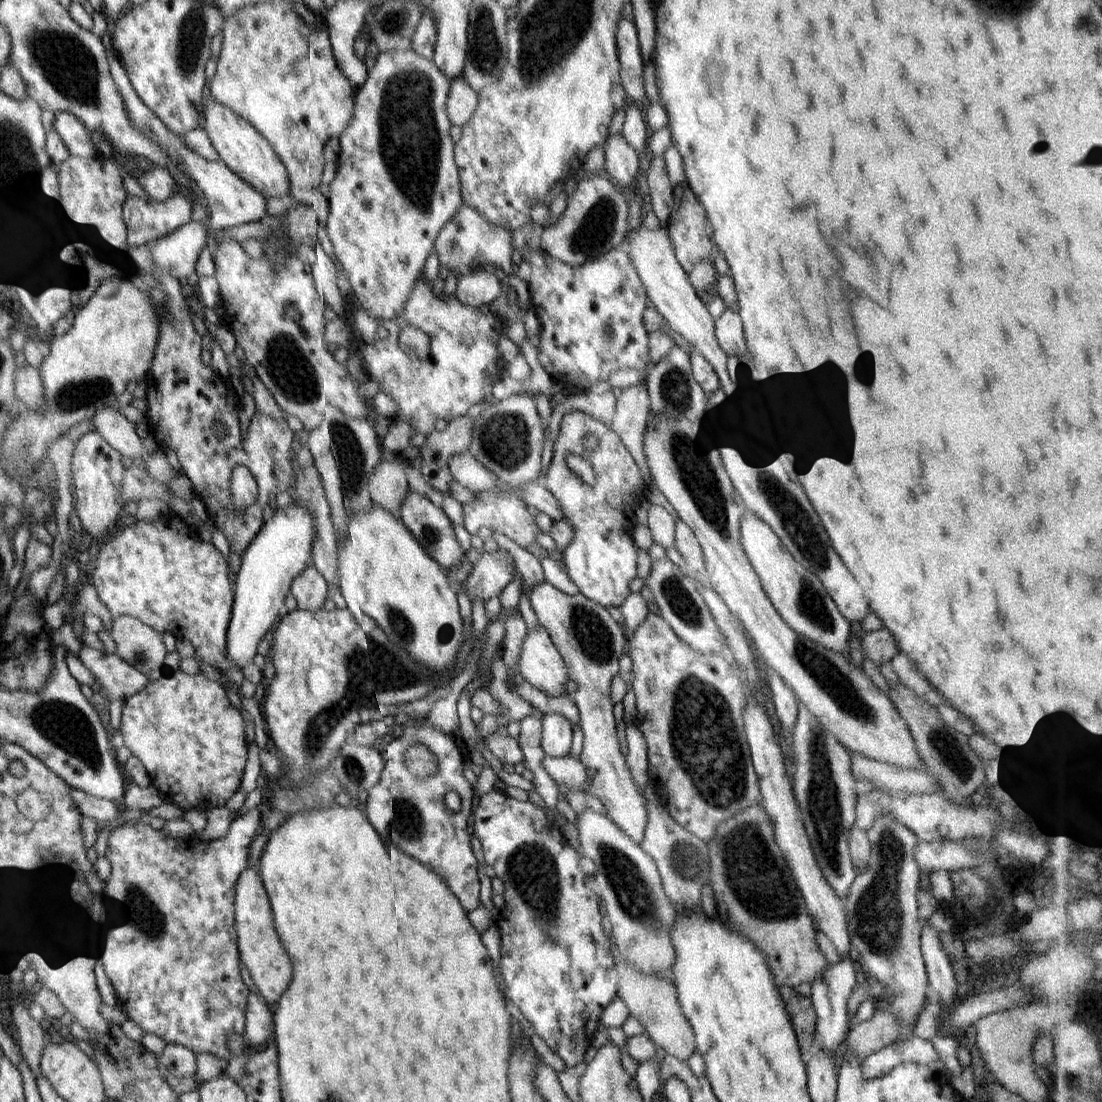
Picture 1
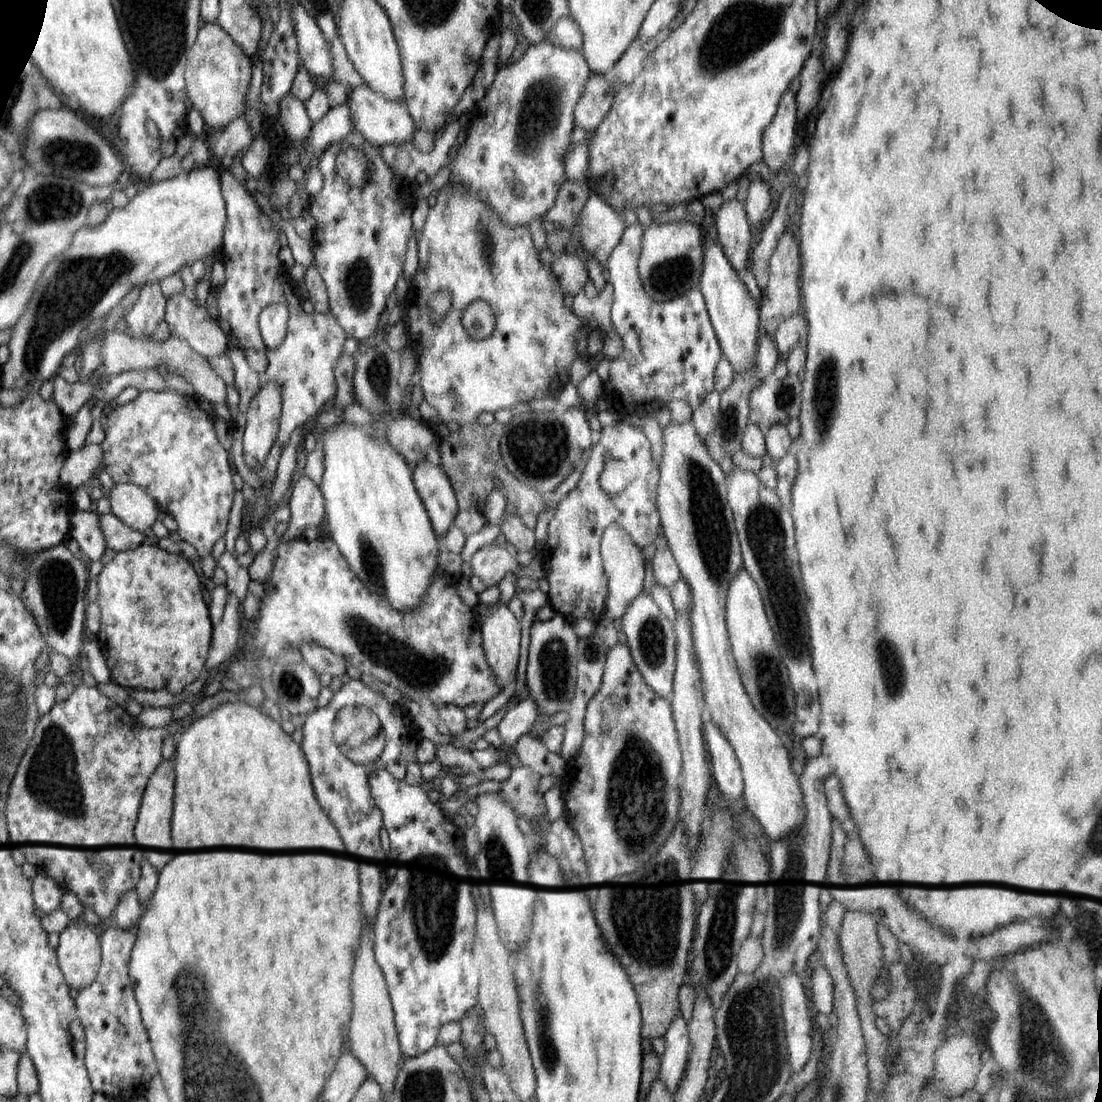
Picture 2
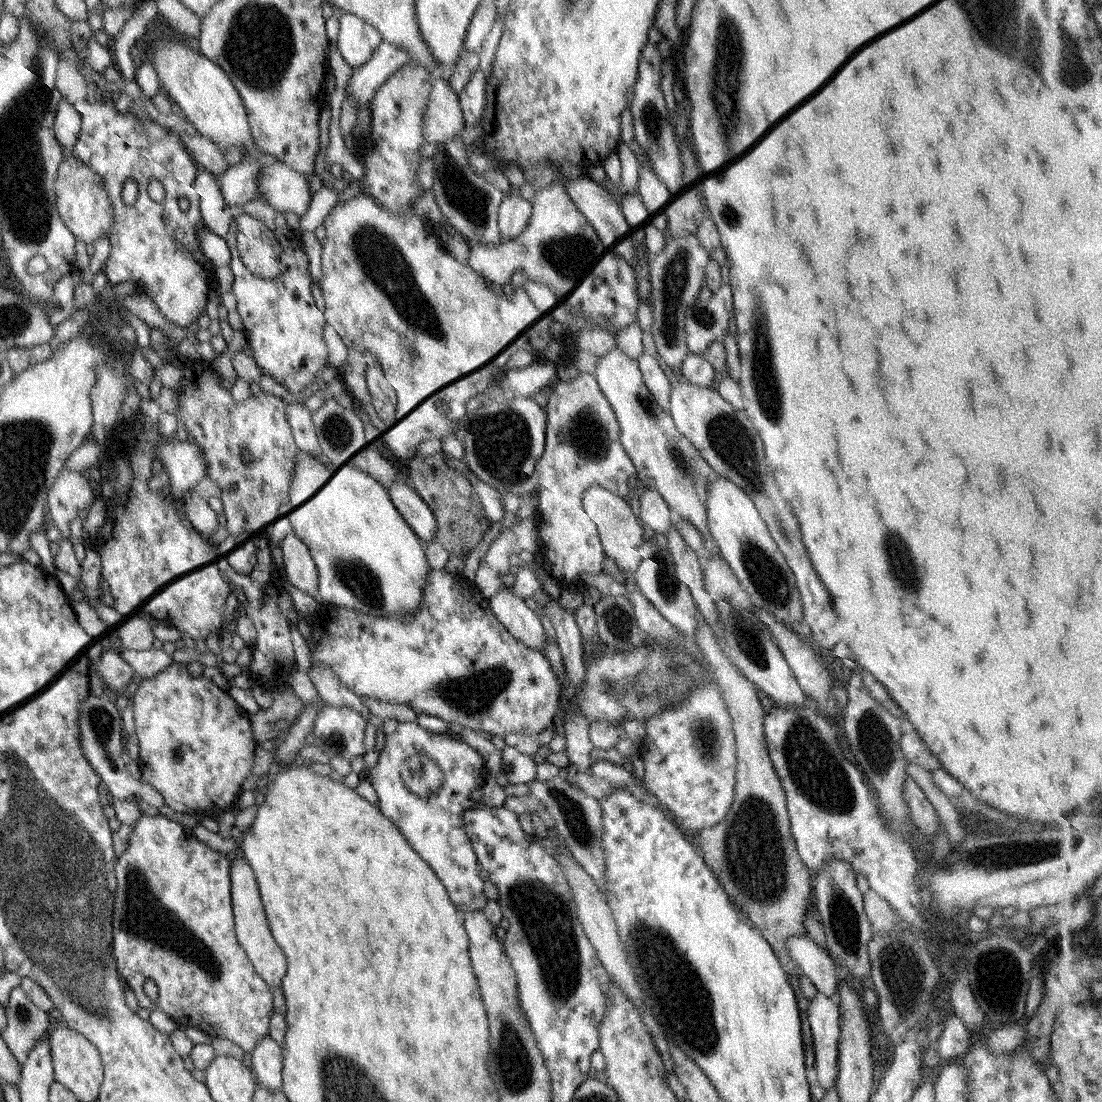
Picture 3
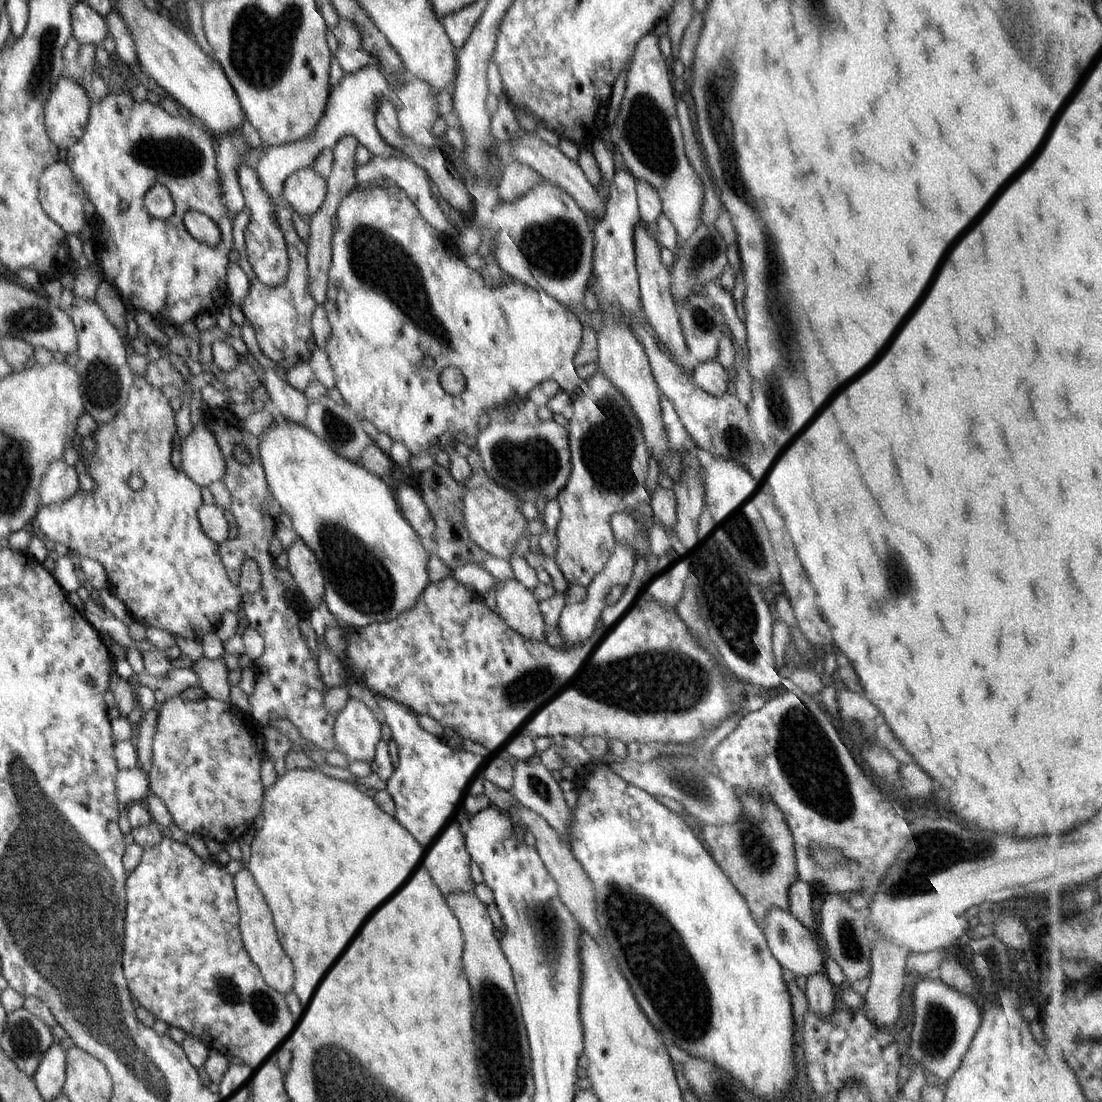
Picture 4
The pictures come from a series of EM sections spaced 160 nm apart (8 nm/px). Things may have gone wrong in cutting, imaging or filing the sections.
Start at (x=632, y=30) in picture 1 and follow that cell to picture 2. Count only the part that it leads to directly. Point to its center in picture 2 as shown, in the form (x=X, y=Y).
(x=777, y=141)

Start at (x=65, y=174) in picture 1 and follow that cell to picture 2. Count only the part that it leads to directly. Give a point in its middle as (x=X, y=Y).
(x=217, y=76)

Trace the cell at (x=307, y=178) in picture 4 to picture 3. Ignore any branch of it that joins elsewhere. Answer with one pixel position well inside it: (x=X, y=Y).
(x=278, y=184)

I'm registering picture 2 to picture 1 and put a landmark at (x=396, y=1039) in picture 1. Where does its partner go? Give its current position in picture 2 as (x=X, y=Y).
(x=258, y=951)

